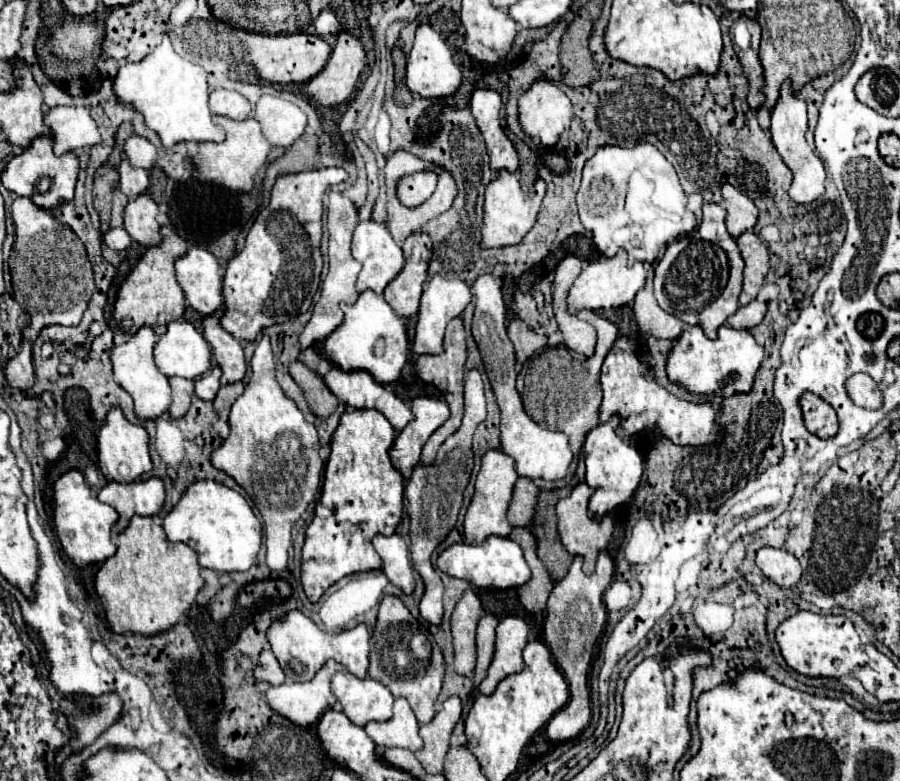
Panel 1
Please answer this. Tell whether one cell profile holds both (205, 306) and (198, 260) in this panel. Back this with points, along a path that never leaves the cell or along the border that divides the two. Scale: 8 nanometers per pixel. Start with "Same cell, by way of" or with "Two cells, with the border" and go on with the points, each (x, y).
Same cell, by way of (203, 306)

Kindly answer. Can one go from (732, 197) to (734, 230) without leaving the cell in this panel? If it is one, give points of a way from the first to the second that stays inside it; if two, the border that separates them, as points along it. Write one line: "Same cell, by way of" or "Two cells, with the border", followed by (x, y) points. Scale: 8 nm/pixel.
Same cell, by way of (733, 214)

